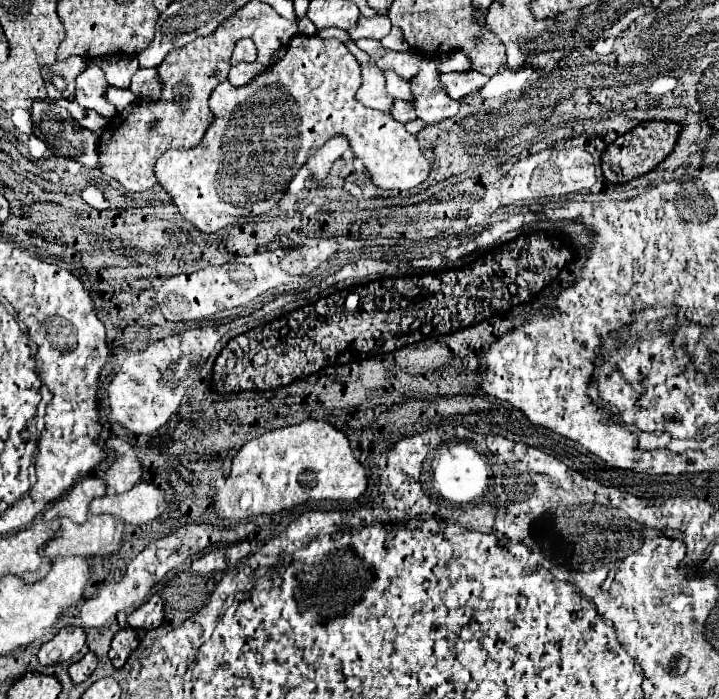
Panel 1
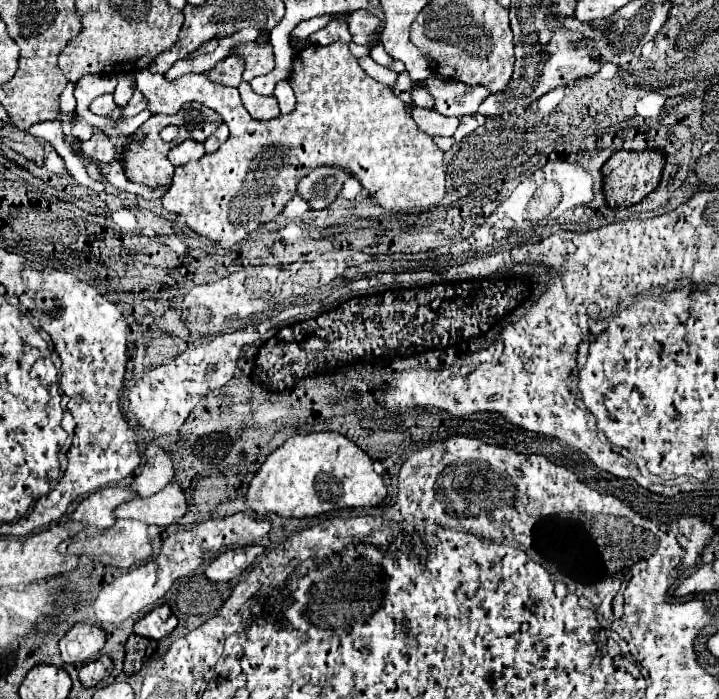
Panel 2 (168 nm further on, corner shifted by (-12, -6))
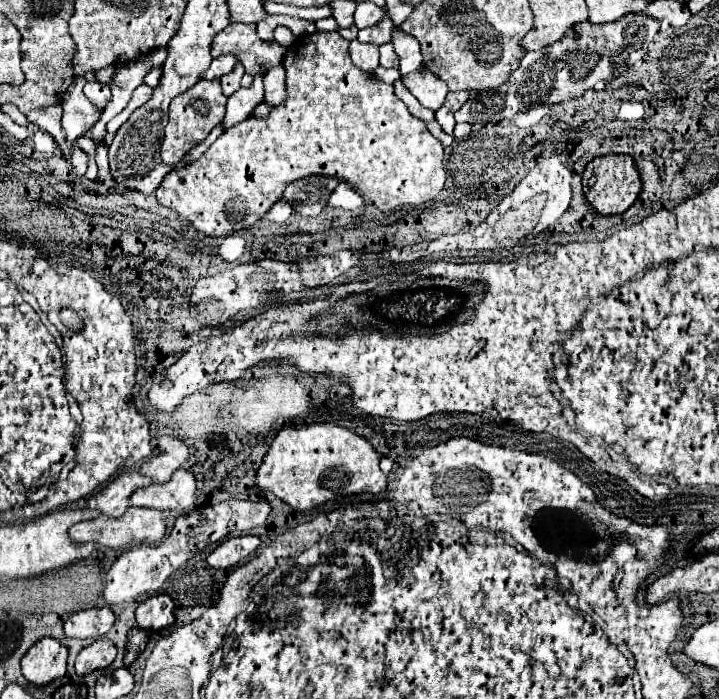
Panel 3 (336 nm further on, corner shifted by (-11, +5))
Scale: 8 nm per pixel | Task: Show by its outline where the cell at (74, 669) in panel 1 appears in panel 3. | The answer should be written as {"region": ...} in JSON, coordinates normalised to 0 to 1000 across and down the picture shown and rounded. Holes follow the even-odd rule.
{"region":[[[135,916],[110,933],[107,947],[104,947],[104,961],[110,967],[118,967],[129,959],[149,956],[157,950],[160,936],[163,936],[163,927],[154,916]]]}

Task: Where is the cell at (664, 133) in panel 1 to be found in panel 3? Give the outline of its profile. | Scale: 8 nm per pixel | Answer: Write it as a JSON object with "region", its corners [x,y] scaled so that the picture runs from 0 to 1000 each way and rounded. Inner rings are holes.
{"region":[[[844,220],[822,229],[811,246],[811,275],[816,286],[833,306],[864,306],[869,303],[894,272],[894,260],[889,243],[883,240],[883,229],[875,220]]]}

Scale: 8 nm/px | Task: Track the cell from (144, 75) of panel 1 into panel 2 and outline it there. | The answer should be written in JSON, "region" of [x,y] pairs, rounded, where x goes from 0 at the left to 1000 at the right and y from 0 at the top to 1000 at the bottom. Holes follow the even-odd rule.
{"region":[[[470,59],[456,67],[428,64],[414,73],[409,99],[401,110],[401,119],[412,133],[412,156],[378,173],[353,173],[334,144],[331,127],[300,122],[287,107],[270,104],[245,113],[245,119],[231,119],[228,107],[217,107],[200,99],[189,104],[189,119],[206,142],[206,156],[211,162],[242,165],[259,144],[275,144],[303,159],[312,176],[320,182],[320,196],[312,207],[303,210],[303,216],[245,242],[239,268],[225,282],[225,293],[231,302],[259,308],[261,325],[267,330],[295,342],[309,356],[320,356],[331,345],[342,342],[362,322],[384,313],[392,305],[395,293],[409,282],[412,262],[426,253],[428,245],[437,245],[442,239],[473,239],[484,245],[503,262],[506,273],[515,282],[526,285],[526,293],[537,302],[592,299],[618,285],[620,247],[615,236],[615,216],[604,207],[598,193],[587,190],[579,182],[576,170],[565,159],[562,144],[556,144],[537,122],[529,122],[506,107],[503,96],[495,90],[495,82],[487,76],[481,62]],[[381,225],[389,225],[392,230],[378,233]],[[376,242],[384,242],[384,247],[376,247]]]}

